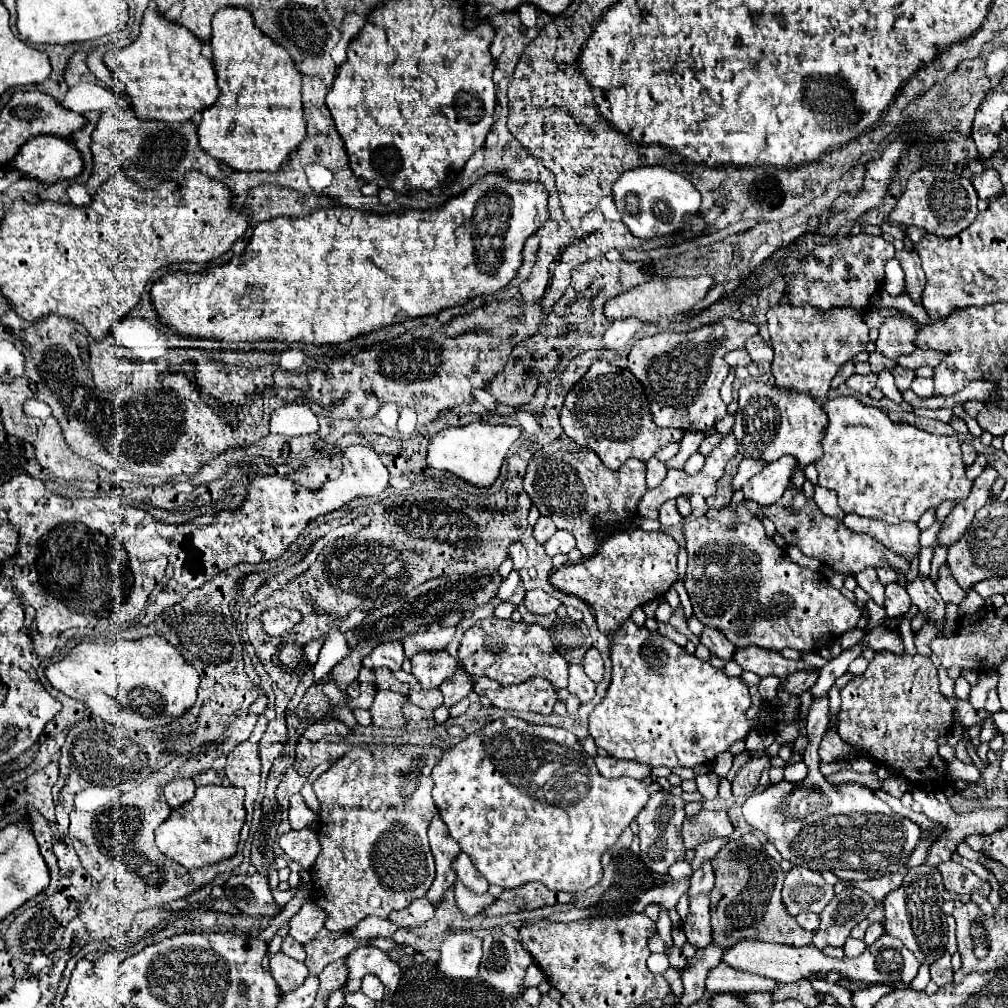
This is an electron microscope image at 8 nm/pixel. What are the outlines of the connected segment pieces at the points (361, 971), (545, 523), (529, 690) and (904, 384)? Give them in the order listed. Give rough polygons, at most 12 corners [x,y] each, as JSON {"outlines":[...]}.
{"outlines":[[[355,948],[347,958],[347,988],[357,992],[375,974],[393,994],[399,966],[379,948]],[[539,518],[533,536],[539,544],[555,534],[555,524],[551,518]],[[479,678],[473,690],[497,708],[551,714],[551,682],[531,678],[503,686]],[[897,368],[891,370],[899,392],[909,390],[915,378],[913,370]]]}

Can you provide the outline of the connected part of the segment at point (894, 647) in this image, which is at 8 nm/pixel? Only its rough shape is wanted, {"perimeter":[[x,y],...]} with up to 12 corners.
{"perimeter":[[873,628],[863,642],[877,652],[903,654],[905,646],[897,628]]}

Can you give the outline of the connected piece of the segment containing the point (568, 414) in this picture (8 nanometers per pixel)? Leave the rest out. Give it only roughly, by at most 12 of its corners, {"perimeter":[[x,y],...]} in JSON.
{"perimeter":[[595,362],[561,426],[611,470],[681,438],[629,370]]}

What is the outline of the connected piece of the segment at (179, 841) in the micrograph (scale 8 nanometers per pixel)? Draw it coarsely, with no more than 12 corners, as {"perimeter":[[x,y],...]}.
{"perimeter":[[201,786],[155,830],[193,870],[235,856],[243,788]]}

